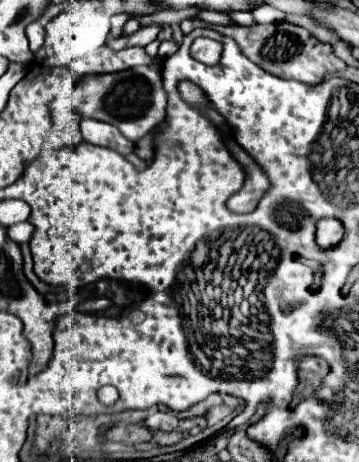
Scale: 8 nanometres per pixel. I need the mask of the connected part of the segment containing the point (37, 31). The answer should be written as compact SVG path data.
M32 22L26 26L26 38L28 38L28 44L30 44L30 50L36 52L42 42L44 42L44 26L40 22Z

